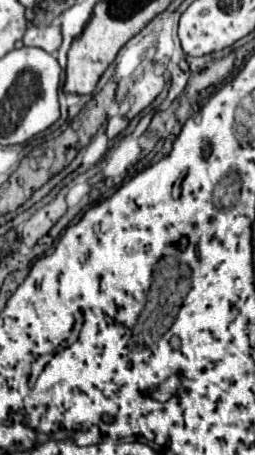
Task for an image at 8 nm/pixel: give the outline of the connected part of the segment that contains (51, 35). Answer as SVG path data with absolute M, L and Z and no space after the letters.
M50 25L50 27L30 27L22 39L22 43L26 47L40 47L46 53L54 53L60 43L62 43L62 35L60 29Z

